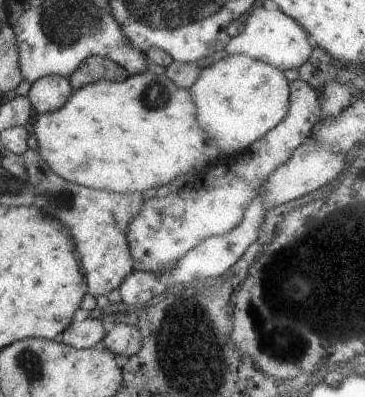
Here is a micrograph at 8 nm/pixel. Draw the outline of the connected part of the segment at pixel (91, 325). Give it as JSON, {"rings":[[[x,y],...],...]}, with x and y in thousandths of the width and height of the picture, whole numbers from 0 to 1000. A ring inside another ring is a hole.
{"rings":[[[236,801],[222,811],[192,816],[170,839],[162,839],[145,856],[170,861],[208,879],[230,879],[274,872],[288,846],[285,819],[277,806]]]}

